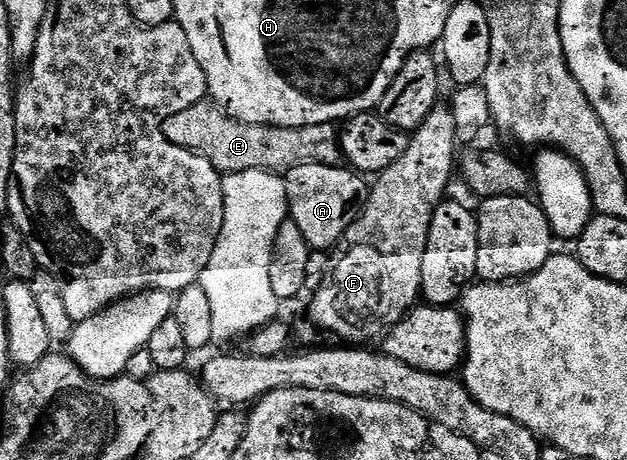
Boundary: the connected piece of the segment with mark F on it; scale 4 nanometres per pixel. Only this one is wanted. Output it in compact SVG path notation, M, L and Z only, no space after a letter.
M435 107L435 109L431 111L429 115L426 116L426 118L424 119L424 123L420 123L420 127L418 129L413 130L413 132L409 134L410 142L408 143L408 147L404 151L404 155L400 155L400 159L396 159L396 163L392 163L392 167L388 167L382 173L377 174L375 181L378 181L378 182L376 182L375 185L373 182L373 184L369 186L369 189L366 195L366 203L365 205L362 206L362 214L356 220L354 220L354 222L352 223L352 227L348 227L348 231L344 231L344 235L342 236L342 238L339 239L338 244L334 246L332 252L329 254L329 257L328 257L328 264L326 266L326 274L324 275L324 279L320 283L320 287L318 289L313 290L311 297L314 297L314 298L312 298L310 301L310 317L312 320L314 320L315 327L318 329L323 329L323 331L326 333L335 333L335 335L338 336L340 340L342 340L339 342L345 343L347 346L362 347L362 346L365 346L367 343L372 343L368 341L375 340L374 342L377 342L379 338L381 338L384 334L386 334L387 331L391 329L396 323L400 323L400 319L404 319L404 315L406 313L409 313L410 310L413 309L415 305L419 304L420 298L422 297L422 272L424 271L424 247L428 243L428 227L432 223L432 215L436 211L436 207L438 205L441 205L444 198L447 196L446 188L448 188L450 185L450 176L452 176L453 173L455 176L456 154L459 152L459 149L460 149L460 146L456 139L455 124L453 122L453 111L450 107L444 107L444 109L442 108L443 107Z

